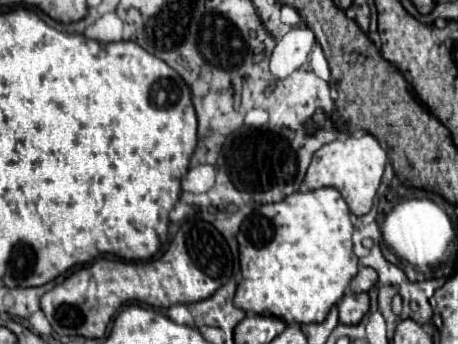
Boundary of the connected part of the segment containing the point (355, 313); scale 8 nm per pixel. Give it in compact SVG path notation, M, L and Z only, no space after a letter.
M347 292L341 302L337 304L339 308L339 322L341 324L359 324L365 312L369 310L369 296L365 292L353 294Z

